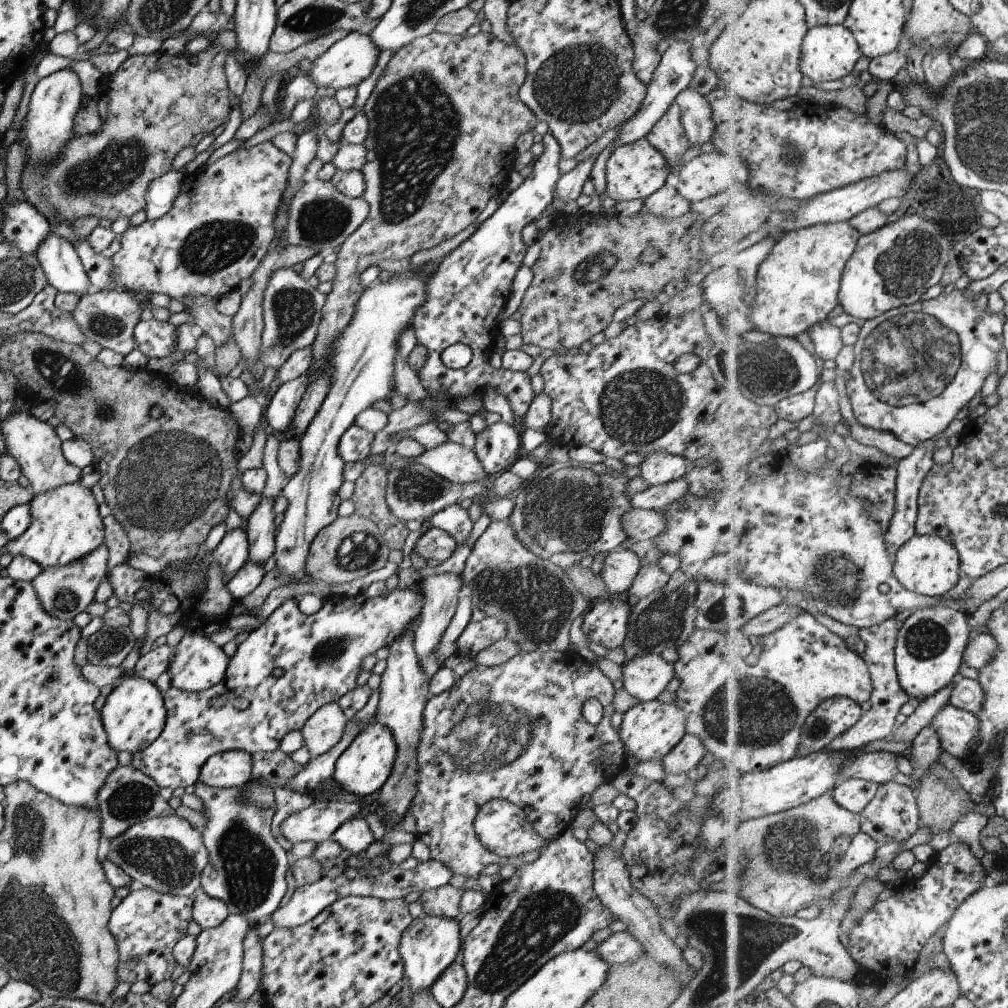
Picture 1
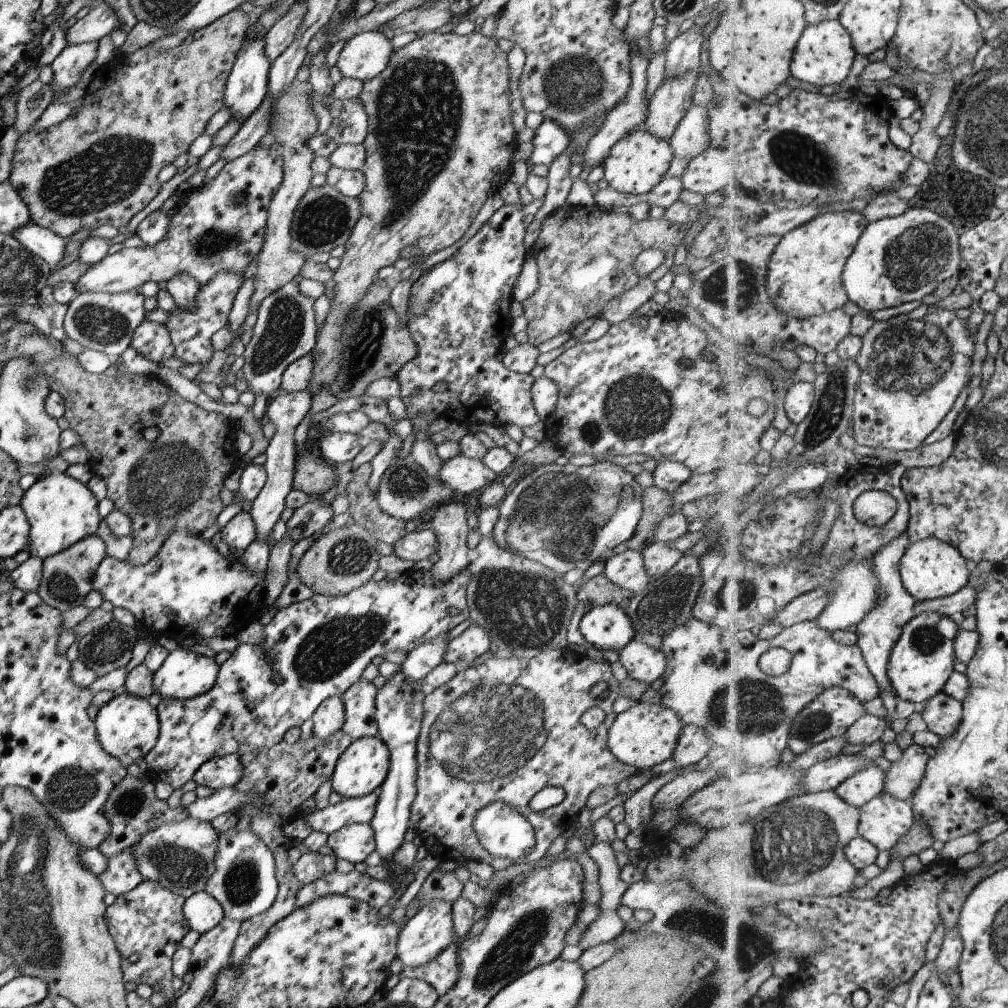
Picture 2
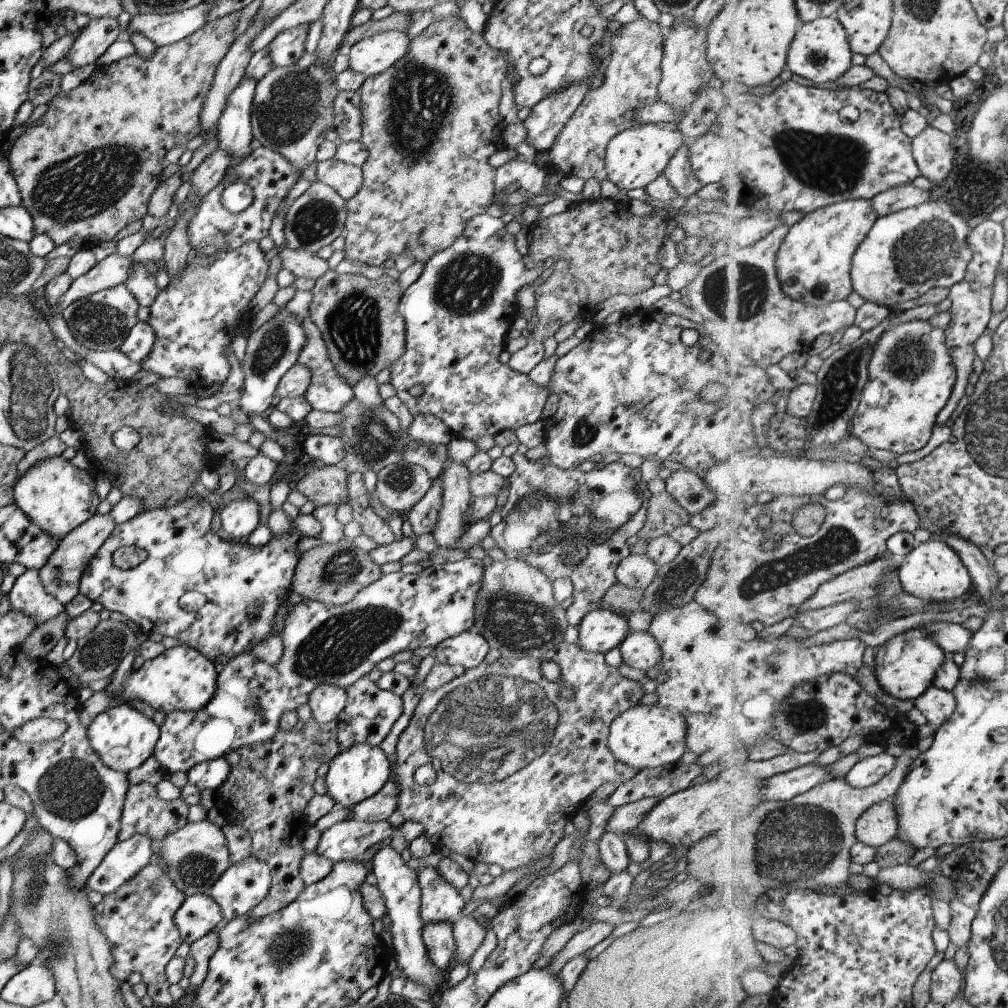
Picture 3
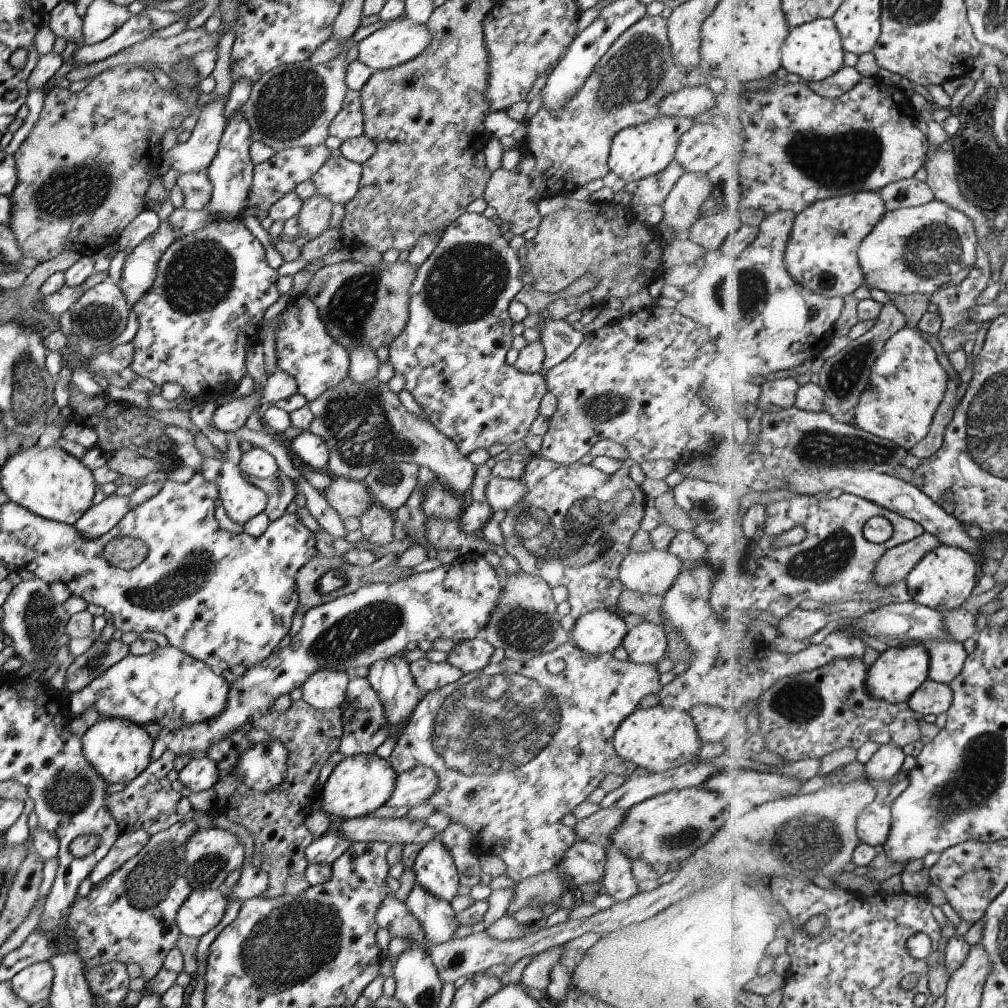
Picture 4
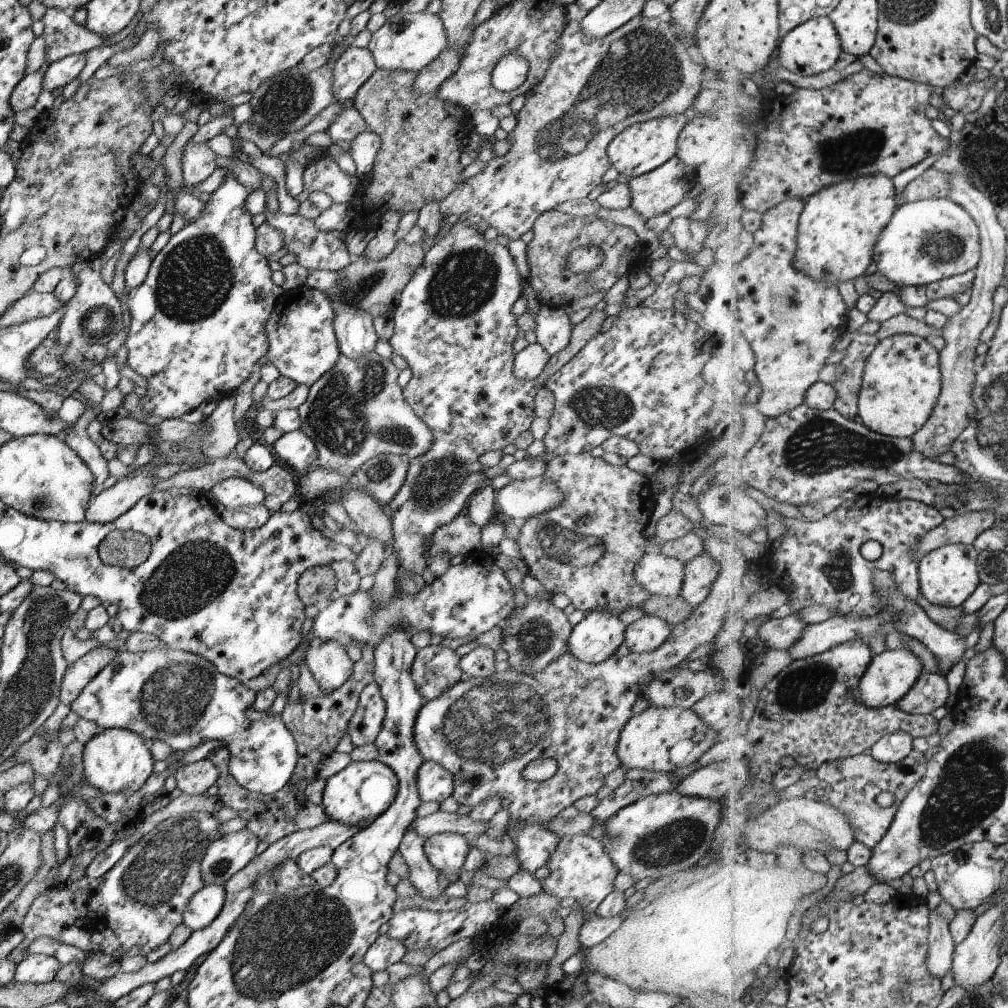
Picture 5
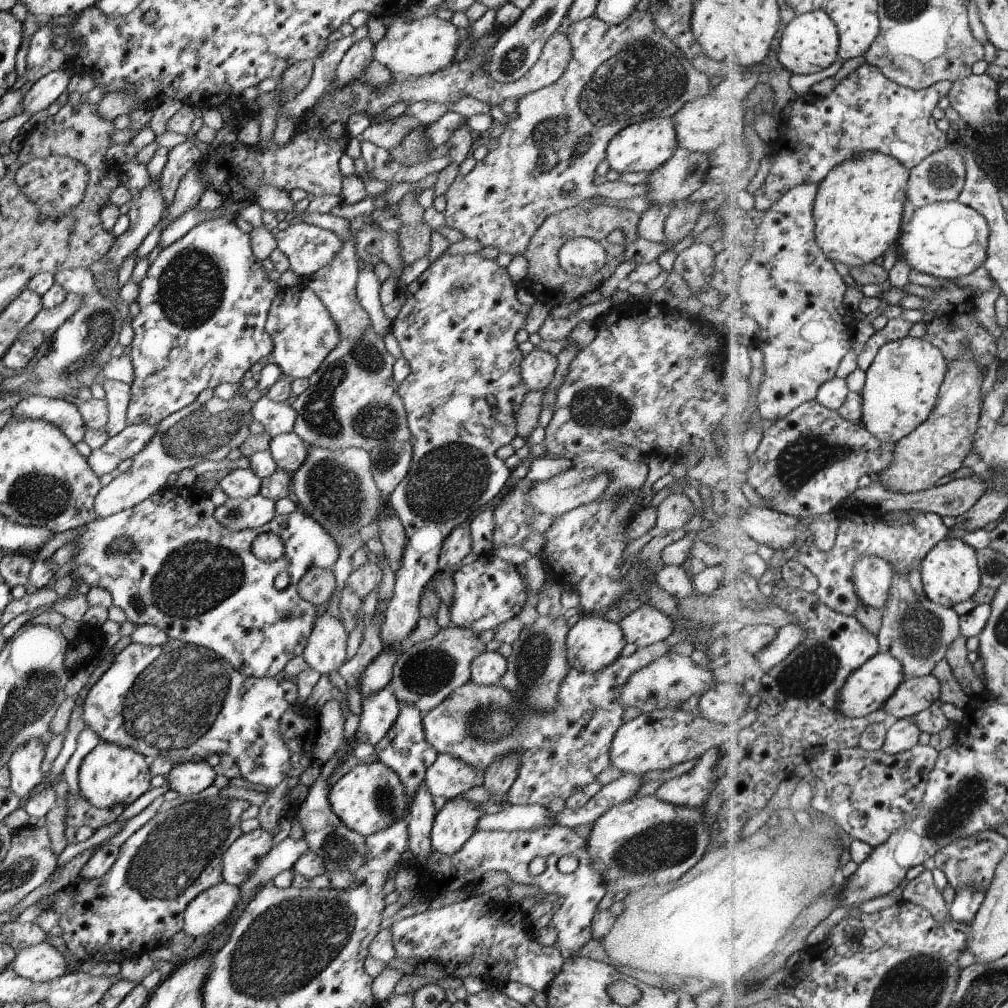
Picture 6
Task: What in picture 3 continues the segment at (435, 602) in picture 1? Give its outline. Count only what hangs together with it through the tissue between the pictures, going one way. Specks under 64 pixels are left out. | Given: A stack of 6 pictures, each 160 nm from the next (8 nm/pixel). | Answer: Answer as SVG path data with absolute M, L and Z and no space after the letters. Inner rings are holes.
M447 454L447 459L442 466L442 477L440 478L442 486L441 508L437 515L436 527L431 533L439 546L456 548L456 542L463 534L463 526L465 526L463 520L465 520L467 508L469 508L469 498L471 498L468 487L469 477L470 474L466 466L462 462L449 459L449 454Z

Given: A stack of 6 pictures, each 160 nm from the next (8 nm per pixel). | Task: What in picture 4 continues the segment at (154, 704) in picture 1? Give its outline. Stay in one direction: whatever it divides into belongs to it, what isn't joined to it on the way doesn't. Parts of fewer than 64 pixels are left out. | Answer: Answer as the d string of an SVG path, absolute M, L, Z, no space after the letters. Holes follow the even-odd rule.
M97 716L90 721L89 728L80 737L80 743L87 764L90 764L107 784L121 782L126 785L149 764L153 741L143 726L115 717Z

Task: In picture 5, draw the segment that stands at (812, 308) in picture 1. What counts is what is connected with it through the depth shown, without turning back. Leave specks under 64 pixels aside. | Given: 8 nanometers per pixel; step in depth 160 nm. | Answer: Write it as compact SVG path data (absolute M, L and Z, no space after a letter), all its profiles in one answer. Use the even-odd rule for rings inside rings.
M883 173L865 175L857 179L845 179L841 183L823 187L821 191L810 196L802 212L799 225L798 251L796 266L809 276L834 285L859 278L867 272L874 260L875 247L882 232L898 211L895 201L895 186L891 177Z

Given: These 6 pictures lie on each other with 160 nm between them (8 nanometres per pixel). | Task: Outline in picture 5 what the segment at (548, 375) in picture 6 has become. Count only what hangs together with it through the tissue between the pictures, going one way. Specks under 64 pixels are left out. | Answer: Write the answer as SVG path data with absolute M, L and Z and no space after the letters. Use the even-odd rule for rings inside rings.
M539 343L528 344L520 352L514 354L513 376L523 382L533 381L545 368L545 364L550 358L551 356Z

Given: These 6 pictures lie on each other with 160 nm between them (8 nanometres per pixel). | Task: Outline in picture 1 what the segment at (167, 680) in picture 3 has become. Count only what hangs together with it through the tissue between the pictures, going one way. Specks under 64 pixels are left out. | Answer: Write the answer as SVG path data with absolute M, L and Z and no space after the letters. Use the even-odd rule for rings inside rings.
M185 629L181 640L172 649L172 657L166 670L170 678L169 684L171 687L187 692L207 690L225 676L227 663L228 658L223 651L209 642L200 630Z

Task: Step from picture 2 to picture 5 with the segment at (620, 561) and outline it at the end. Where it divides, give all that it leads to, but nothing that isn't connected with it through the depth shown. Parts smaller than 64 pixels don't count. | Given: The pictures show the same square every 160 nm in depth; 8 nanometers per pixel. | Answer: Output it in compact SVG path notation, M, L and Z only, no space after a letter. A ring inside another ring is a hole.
M659 551L649 552L638 560L634 568L636 584L643 587L651 596L677 596L684 577L684 563L673 557L663 556Z

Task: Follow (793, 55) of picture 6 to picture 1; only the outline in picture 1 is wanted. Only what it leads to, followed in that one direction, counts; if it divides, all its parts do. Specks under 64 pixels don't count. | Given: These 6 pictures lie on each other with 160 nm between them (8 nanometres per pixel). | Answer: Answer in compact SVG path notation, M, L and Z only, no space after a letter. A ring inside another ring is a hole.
M819 25L810 28L802 44L801 72L814 82L837 80L851 74L863 56L854 33L843 25Z

